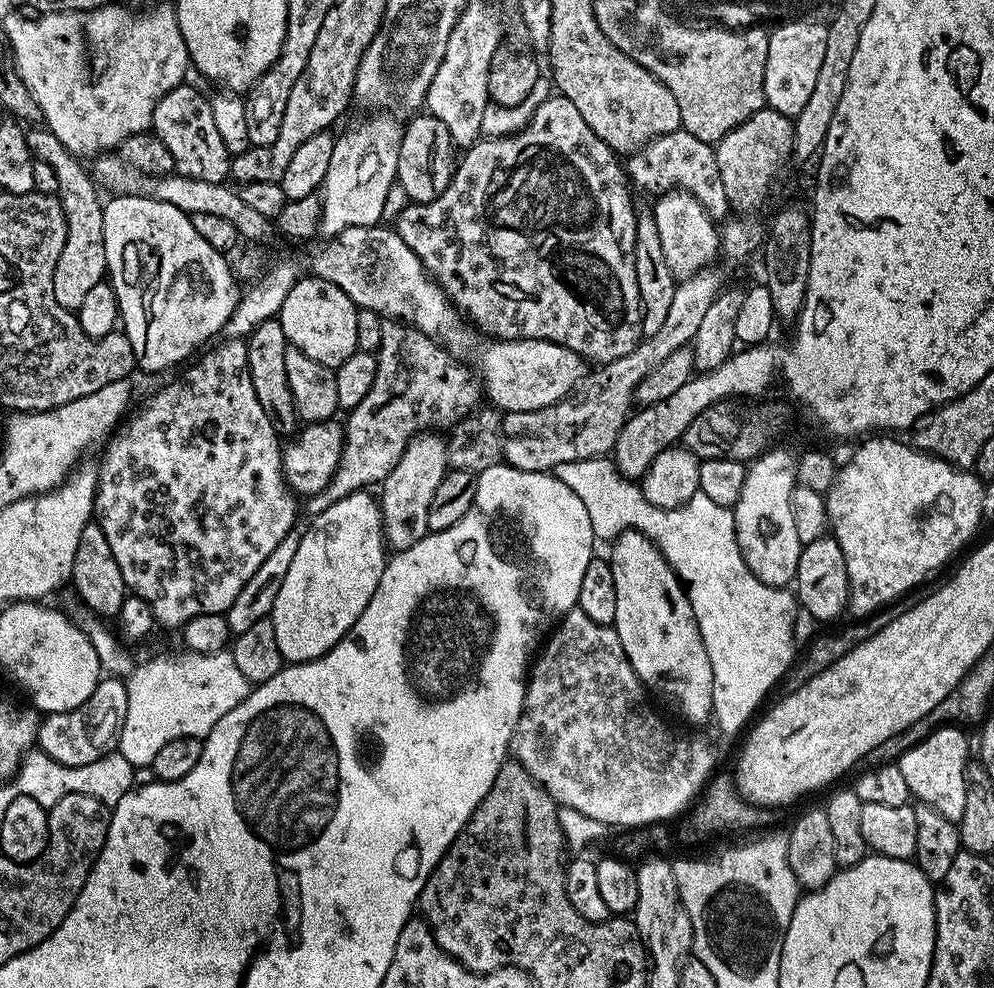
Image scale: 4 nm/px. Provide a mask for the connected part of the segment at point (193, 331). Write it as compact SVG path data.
M127 194L109 201L104 204L107 275L116 291L119 323L130 338L136 367L142 373L183 365L207 340L215 341L230 322L242 295L233 265L225 253L201 238L192 217L178 206L152 196Z

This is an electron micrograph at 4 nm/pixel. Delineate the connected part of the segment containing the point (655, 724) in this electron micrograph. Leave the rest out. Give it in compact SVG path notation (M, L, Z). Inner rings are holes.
M579 606L571 608L565 616L559 617L557 624L560 625L557 626L556 633L549 638L548 645L540 652L540 657L537 660L535 657L528 673L522 714L518 718L518 726L512 735L511 755L524 767L526 774L530 774L534 782L548 791L550 798L556 801L559 807L578 810L579 813L606 824L612 830L614 828L644 830L649 826L668 822L664 820L674 819L679 812L687 813L690 805L704 791L710 777L717 771L715 770L716 752L712 749L711 742L703 740L700 736L679 736L664 725L662 717L656 716L655 710L644 701L644 695L646 695L644 683L640 681L638 674L634 674L634 666L630 666L630 658L626 658L626 650L622 650L622 642L618 642L615 627L599 624L593 622L591 618L586 618L586 614L582 614Z

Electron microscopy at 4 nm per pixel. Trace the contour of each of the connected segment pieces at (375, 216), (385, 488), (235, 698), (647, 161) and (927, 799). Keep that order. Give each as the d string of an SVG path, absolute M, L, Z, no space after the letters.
M392 114L369 116L372 116L369 120L364 120L336 136L334 154L330 154L330 166L326 169L326 178L319 193L318 232L321 237L337 236L342 230L354 226L381 223L386 194L390 194L390 186L396 183L402 124Z
M429 430L409 442L402 458L398 458L398 466L386 474L384 483L378 488L378 503L384 527L384 542L393 553L414 546L414 542L422 542L422 538L428 535L430 501L434 499L434 490L449 471L445 437Z
M191 650L191 652L176 652L173 656L152 656L145 664L137 663L129 676L126 677L126 722L122 726L118 750L122 754L122 758L126 758L126 762L132 764L133 769L140 770L143 764L144 767L150 766L154 762L158 750L162 750L162 746L166 746L166 742L174 742L174 738L203 738L208 736L210 730L214 730L218 718L226 718L226 714L230 714L230 710L234 710L234 706L238 706L238 702L242 702L248 697L249 691L248 679L242 674L242 670L238 670L238 662L234 662L231 651L200 653L197 650Z
M683 130L664 134L640 151L631 153L627 160L626 175L635 187L637 184L642 191L656 192L655 194L677 190L688 192L698 198L698 202L702 202L706 214L710 214L712 220L724 222L729 219L730 205L726 189L722 186L716 150L713 145L702 142L702 138L694 138L694 134Z
M945 726L931 732L925 740L918 742L906 754L899 758L899 766L906 777L906 786L910 786L912 796L926 806L934 806L942 818L959 825L964 807L966 807L966 790L968 789L968 740L961 729Z

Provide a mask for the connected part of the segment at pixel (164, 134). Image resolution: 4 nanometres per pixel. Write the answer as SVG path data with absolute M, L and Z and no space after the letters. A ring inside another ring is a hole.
M185 82L178 85L170 90L170 94L162 97L158 106L154 106L151 131L162 138L166 150L170 150L170 158L174 158L175 175L194 178L198 182L223 184L232 171L230 153L218 135L214 114L210 111L209 97L204 97L198 89L191 88L190 84Z

